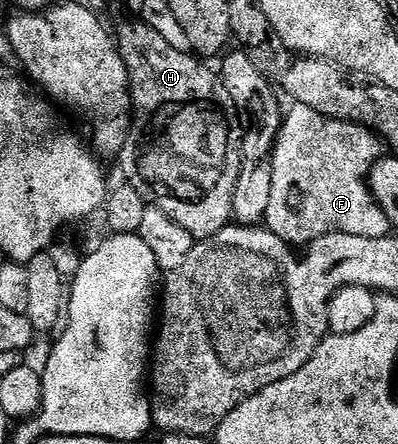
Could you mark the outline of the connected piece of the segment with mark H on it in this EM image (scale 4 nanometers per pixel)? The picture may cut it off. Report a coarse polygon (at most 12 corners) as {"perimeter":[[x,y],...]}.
{"perimeter":[[152,26],[116,31],[132,108],[230,96],[217,71]]}

